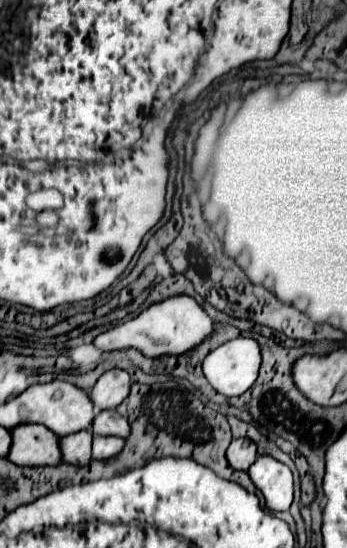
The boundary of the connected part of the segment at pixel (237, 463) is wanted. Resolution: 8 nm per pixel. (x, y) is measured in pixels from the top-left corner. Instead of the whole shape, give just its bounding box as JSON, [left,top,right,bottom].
[226,439,256,471]

